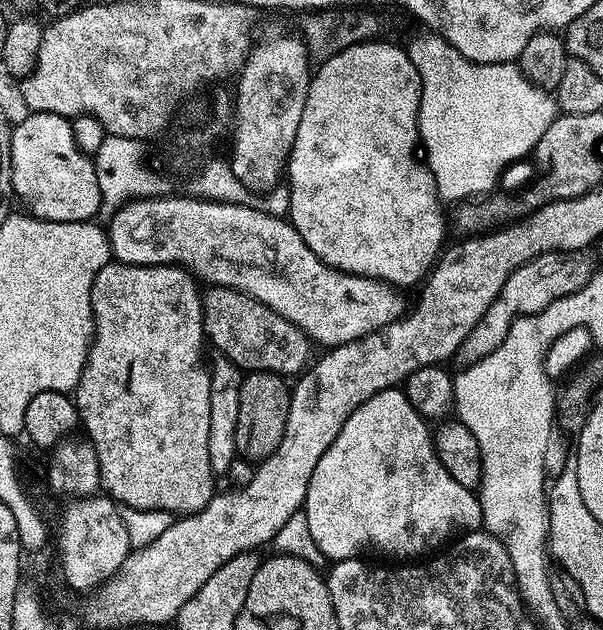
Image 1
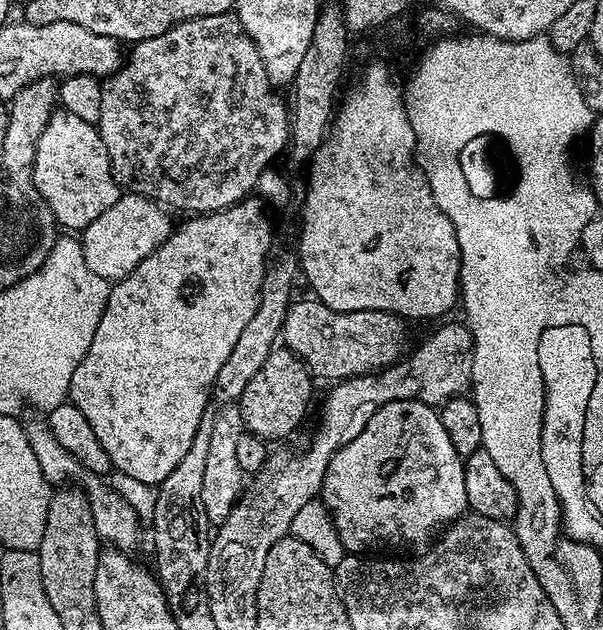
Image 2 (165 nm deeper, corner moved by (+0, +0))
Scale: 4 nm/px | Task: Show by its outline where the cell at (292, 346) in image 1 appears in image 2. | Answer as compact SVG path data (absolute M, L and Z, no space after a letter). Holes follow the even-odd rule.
M296 298L288 305L282 344L304 363L313 377L320 379L321 376L322 379L328 380L327 382L339 382L348 380L352 376L365 376L367 372L378 372L381 368L388 368L405 355L404 343L408 340L409 325L401 317L386 310L339 312L330 310L330 306L326 306L321 300L307 299Z

